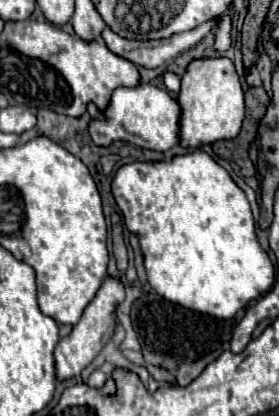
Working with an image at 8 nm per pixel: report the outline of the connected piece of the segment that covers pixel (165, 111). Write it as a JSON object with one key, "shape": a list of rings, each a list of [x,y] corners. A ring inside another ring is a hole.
{"shape":[[[142,82],[136,88],[118,88],[112,94],[110,100],[110,108],[104,112],[108,120],[92,120],[90,124],[90,136],[96,144],[106,146],[112,142],[112,118],[118,130],[118,136],[122,134],[124,140],[132,140],[136,144],[140,144],[142,148],[150,148],[150,150],[158,150],[158,152],[166,152],[172,146],[178,144],[180,140],[180,116],[182,116],[182,108],[178,104],[176,98],[170,96],[168,90],[156,88],[152,84]],[[124,130],[128,130],[128,134],[124,134]]]}

